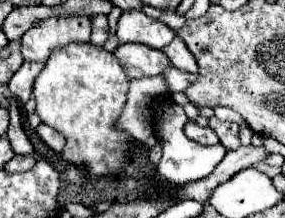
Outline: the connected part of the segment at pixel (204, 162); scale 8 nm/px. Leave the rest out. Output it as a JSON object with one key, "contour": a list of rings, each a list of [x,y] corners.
{"contour":[[[161,101],[157,105],[157,119],[155,119],[155,135],[163,147],[163,157],[157,165],[157,173],[153,177],[153,187],[177,187],[187,181],[197,181],[207,177],[219,161],[225,157],[225,147],[223,145],[213,145],[205,147],[199,143],[193,143],[185,137],[184,126],[188,121],[184,109],[181,109],[173,101]]]}

